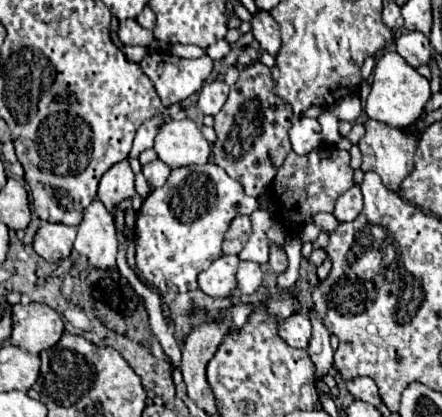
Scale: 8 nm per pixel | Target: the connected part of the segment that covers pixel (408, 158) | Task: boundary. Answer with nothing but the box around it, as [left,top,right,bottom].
[358,120,420,192]

